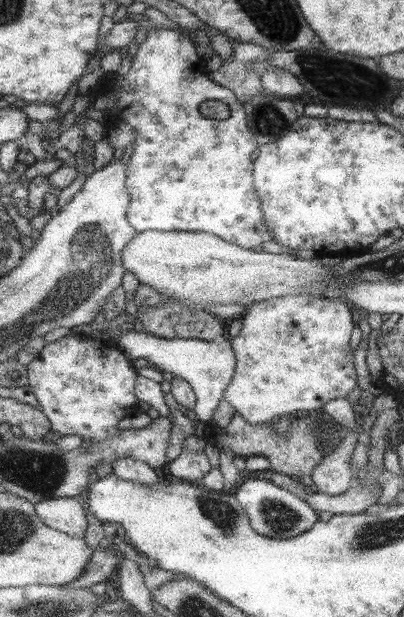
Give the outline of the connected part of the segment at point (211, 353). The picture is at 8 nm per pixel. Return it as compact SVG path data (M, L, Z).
M122 327L115 342L130 361L144 358L149 365L157 365L161 371L168 371L175 377L185 379L195 395L194 415L201 422L207 423L212 417L213 411L218 402L223 399L224 390L234 373L235 357L229 346L229 338L226 336L210 341L178 338L167 340L145 331L128 331Z

